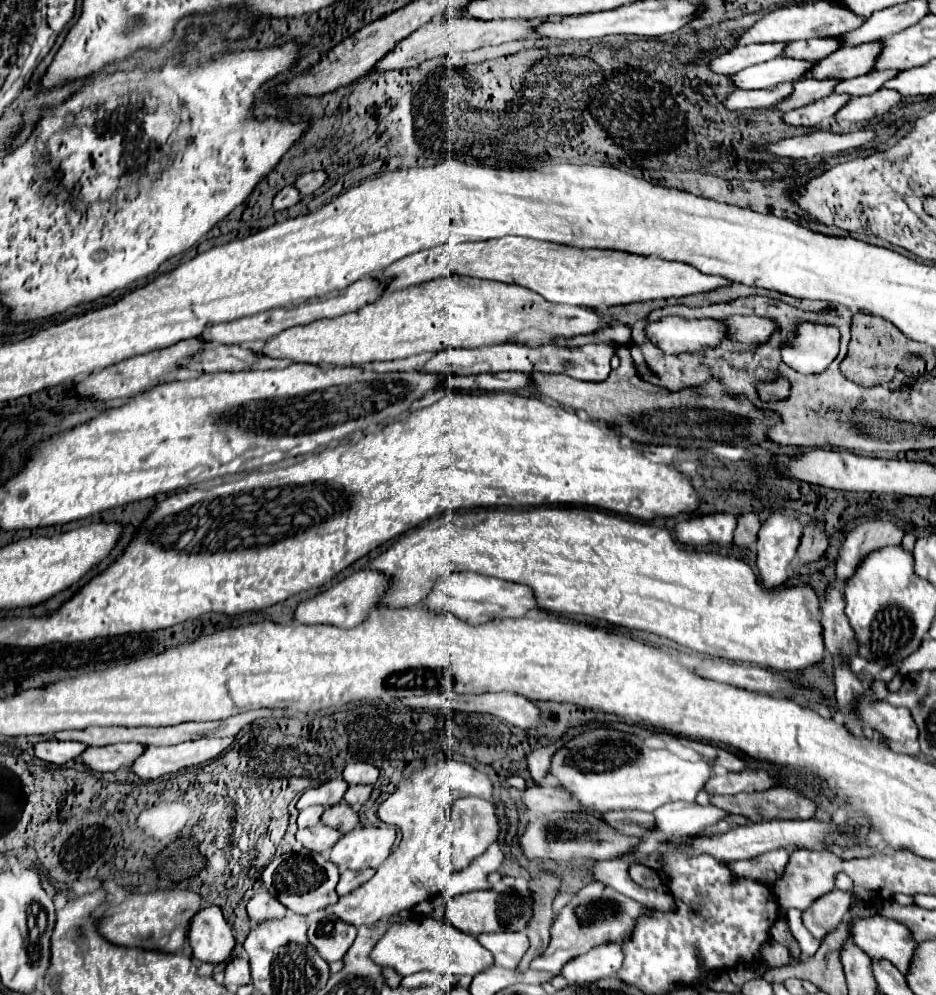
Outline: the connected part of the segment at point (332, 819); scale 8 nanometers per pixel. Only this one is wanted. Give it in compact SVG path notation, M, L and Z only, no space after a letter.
M340 802L336 806L330 806L322 814L322 822L326 826L332 826L332 828L342 830L346 834L346 832L350 832L350 830L354 830L358 826L358 814L346 802Z

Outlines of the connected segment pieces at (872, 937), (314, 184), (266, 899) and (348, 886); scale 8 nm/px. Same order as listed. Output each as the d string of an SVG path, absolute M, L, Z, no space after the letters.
M880 914L870 918L850 918L852 942L858 944L870 958L886 958L900 972L908 970L916 940L910 930L894 920Z
M308 172L308 174L302 174L298 180L296 180L296 188L302 192L302 194L314 194L324 182L326 182L328 174L326 172Z
M260 888L248 902L248 918L252 924L268 922L270 918L284 918L286 908L272 898L264 888Z
M372 868L358 870L358 872L352 872L352 870L342 872L340 882L338 882L338 886L336 886L338 896L346 896L346 894L350 894L352 890L356 890L356 888L362 886L364 882L368 882L372 876L374 876L374 870L372 870Z

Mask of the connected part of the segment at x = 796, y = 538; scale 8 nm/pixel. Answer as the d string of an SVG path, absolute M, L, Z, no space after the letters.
M772 514L758 532L758 572L764 588L780 588L788 582L788 566L800 546L802 526L784 514Z

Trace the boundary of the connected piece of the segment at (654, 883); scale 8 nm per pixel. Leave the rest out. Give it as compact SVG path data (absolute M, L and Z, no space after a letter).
M634 864L629 869L629 874L636 884L640 884L644 888L658 888L660 886L660 876L652 868L648 868L644 864Z

